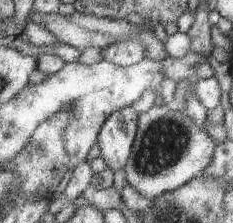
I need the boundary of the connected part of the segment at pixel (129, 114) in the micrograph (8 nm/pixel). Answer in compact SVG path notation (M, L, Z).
M133 106L121 108L105 119L98 134L100 157L112 172L125 168L138 129L139 114Z

